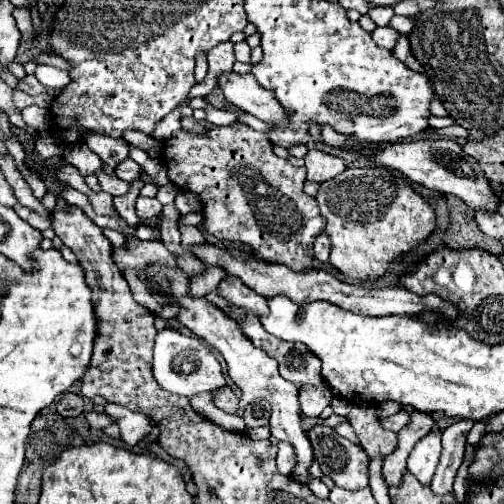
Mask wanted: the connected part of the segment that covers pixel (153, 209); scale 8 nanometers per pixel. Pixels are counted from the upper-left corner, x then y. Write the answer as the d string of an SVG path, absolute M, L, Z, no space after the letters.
M138 197L136 199L136 213L150 227L158 227L160 211L162 211L162 203L158 199L148 199L148 197Z

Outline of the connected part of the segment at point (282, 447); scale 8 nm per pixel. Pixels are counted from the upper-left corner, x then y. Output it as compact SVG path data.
M280 441L278 443L278 471L282 475L290 475L292 469L296 467L296 453L290 443Z

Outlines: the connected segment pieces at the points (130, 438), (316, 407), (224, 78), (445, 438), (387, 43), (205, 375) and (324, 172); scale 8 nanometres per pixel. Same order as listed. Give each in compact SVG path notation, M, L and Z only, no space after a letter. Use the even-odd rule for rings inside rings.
M108 403L106 405L106 413L112 415L120 427L120 437L124 439L124 443L128 443L130 447L138 445L150 431L152 431L152 421L142 415L142 413L134 413L122 405L114 405Z
M320 383L316 387L300 387L298 401L300 401L300 411L308 417L318 417L324 407L330 405L332 401L332 389L326 383Z
M234 71L220 73L218 87L222 89L228 103L266 121L268 125L288 121L288 117L284 115L284 109L280 109L280 105L276 103L276 97L264 87L260 87L256 83L256 77L250 73L246 75L240 75Z
M462 419L454 425L450 425L442 433L442 457L436 469L436 475L430 483L434 495L446 495L452 491L452 483L456 477L458 467L462 465L464 459L464 445L466 445L466 435L472 429L470 419Z
M376 27L376 31L372 33L372 39L378 47L392 51L398 41L398 33L392 27Z
M160 331L156 335L156 347L154 347L154 377L170 393L176 395L196 395L202 391L216 391L226 385L222 367L214 353L196 337L182 335L178 331Z
M310 149L306 155L306 179L308 181L316 181L316 183L324 183L328 179L334 179L336 175L340 175L342 169L342 159Z

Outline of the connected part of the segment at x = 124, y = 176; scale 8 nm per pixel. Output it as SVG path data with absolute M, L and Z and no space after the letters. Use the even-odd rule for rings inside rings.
M124 159L122 163L118 163L118 165L114 167L114 175L116 175L118 179L130 183L132 179L138 179L138 177L140 177L140 165L134 163L132 159Z

